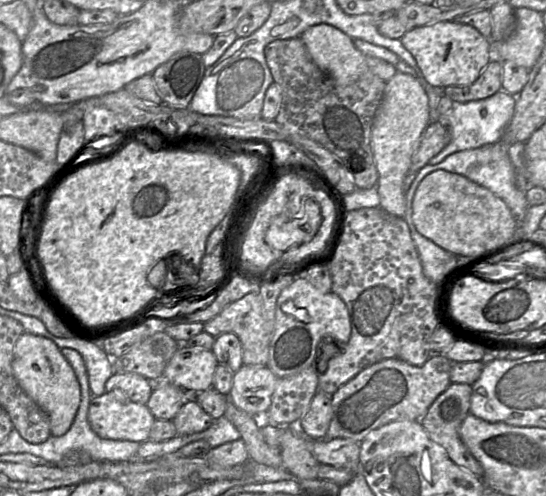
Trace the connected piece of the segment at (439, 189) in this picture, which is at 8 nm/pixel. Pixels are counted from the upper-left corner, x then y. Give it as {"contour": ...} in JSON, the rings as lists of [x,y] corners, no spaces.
{"contour":[[[443,170],[429,174],[419,184],[413,199],[412,221],[422,236],[457,257],[479,255],[522,235],[521,224],[501,198],[462,175]]]}

